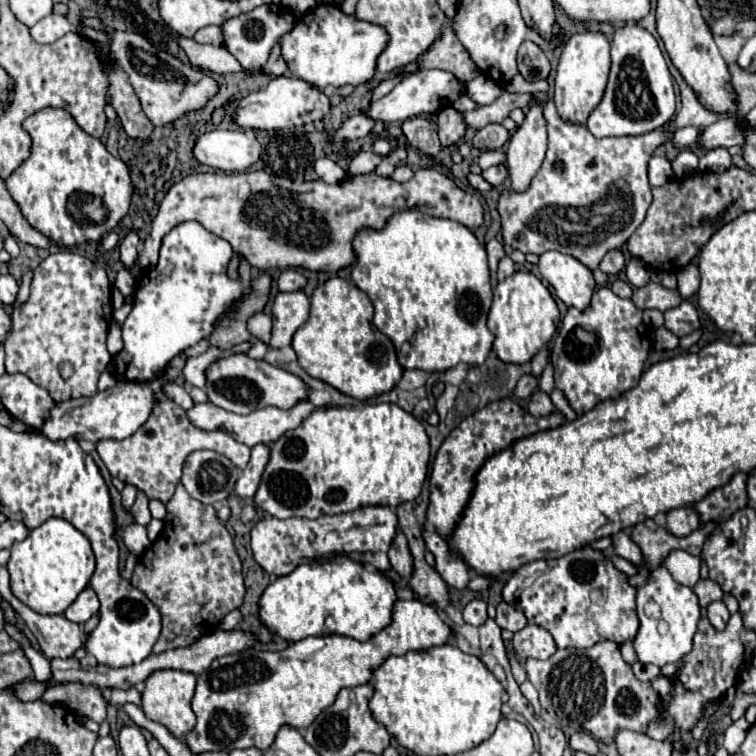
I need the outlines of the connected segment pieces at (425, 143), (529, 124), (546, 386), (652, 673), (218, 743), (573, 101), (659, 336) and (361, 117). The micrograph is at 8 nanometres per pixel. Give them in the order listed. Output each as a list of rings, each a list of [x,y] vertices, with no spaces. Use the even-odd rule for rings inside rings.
[[[411,118],[403,122],[403,134],[407,136],[407,142],[417,148],[419,152],[427,156],[437,156],[441,150],[441,142],[437,136],[437,130],[433,124],[425,118]]]
[[[533,104],[525,116],[525,122],[517,128],[507,148],[507,166],[511,178],[511,190],[525,192],[529,180],[537,174],[547,150],[545,120],[541,114],[541,104]]]
[[[551,362],[545,366],[545,370],[543,370],[543,374],[541,374],[539,388],[541,388],[543,392],[547,392],[547,394],[555,388],[555,384],[553,384],[553,364],[551,364]]]
[[[635,662],[633,664],[633,672],[635,672],[635,676],[639,680],[649,680],[649,682],[661,676],[661,668],[651,666],[651,664],[641,664],[641,662]]]
[[[417,598],[413,600],[397,600],[393,606],[393,620],[387,628],[377,632],[365,642],[357,642],[349,636],[319,636],[319,638],[305,638],[299,642],[289,644],[281,652],[269,652],[269,650],[257,650],[247,648],[229,656],[221,656],[213,660],[213,664],[197,676],[197,688],[193,696],[193,712],[197,716],[197,726],[193,732],[185,736],[187,746],[193,754],[211,752],[211,750],[223,750],[231,752],[237,748],[259,748],[267,750],[275,734],[281,726],[291,726],[297,730],[305,730],[327,706],[335,702],[335,696],[341,688],[351,688],[359,684],[371,682],[371,672],[381,666],[389,656],[399,656],[409,650],[427,650],[431,646],[447,644],[451,638],[451,628],[447,622],[441,620],[437,614],[437,608],[433,604],[425,604]]]
[[[589,30],[577,32],[565,42],[555,74],[555,106],[565,122],[585,124],[589,114],[601,102],[611,66],[609,48],[611,44],[603,32],[589,32]]]
[[[659,328],[655,332],[655,348],[657,350],[673,350],[673,348],[677,348],[677,344],[679,344],[679,338],[673,332],[669,332],[667,328]]]
[[[359,112],[359,114],[355,114],[353,118],[349,118],[347,122],[343,122],[343,126],[337,130],[337,134],[335,134],[333,140],[367,136],[373,126],[375,126],[375,120],[369,120],[369,116],[365,116],[365,112]]]

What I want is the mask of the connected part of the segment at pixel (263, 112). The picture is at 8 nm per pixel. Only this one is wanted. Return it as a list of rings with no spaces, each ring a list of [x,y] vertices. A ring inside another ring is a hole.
[[[281,74],[271,78],[265,88],[241,98],[233,118],[239,126],[245,126],[245,128],[279,130],[279,128],[291,128],[291,126],[303,126],[303,124],[315,122],[323,118],[329,112],[329,108],[331,108],[331,102],[323,90],[319,90],[317,86],[311,86],[309,82],[293,74]]]

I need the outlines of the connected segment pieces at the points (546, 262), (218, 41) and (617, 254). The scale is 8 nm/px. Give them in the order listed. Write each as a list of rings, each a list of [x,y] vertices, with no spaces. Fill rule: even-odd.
[[[549,250],[549,252],[543,252],[543,254],[539,256],[537,268],[539,268],[541,276],[555,288],[555,294],[557,294],[567,306],[575,306],[575,308],[583,310],[583,308],[591,302],[591,294],[595,292],[593,272],[591,272],[585,264],[581,264],[577,258],[567,256],[567,254],[561,254],[561,252],[555,252],[555,250]]]
[[[205,26],[205,28],[195,32],[193,40],[195,42],[203,42],[203,44],[213,44],[213,46],[223,46],[221,26]]]
[[[609,250],[599,264],[599,268],[605,274],[619,274],[623,270],[623,266],[625,266],[625,256],[621,250]]]

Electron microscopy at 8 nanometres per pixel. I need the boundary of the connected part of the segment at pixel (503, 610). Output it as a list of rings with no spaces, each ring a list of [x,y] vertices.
[[[501,602],[501,604],[497,606],[495,622],[499,624],[499,628],[507,628],[507,630],[511,630],[511,632],[517,632],[517,630],[521,630],[523,626],[527,626],[527,620],[525,620],[523,612],[517,610],[517,608],[513,608],[513,606],[507,604],[507,602]]]

